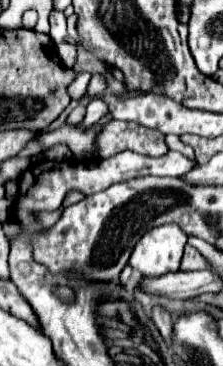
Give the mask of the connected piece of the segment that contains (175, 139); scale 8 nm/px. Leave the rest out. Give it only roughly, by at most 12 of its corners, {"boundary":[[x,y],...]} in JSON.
{"boundary":[[173,134],[165,138],[169,150],[185,154],[195,158],[193,148],[183,144],[179,136]]}

